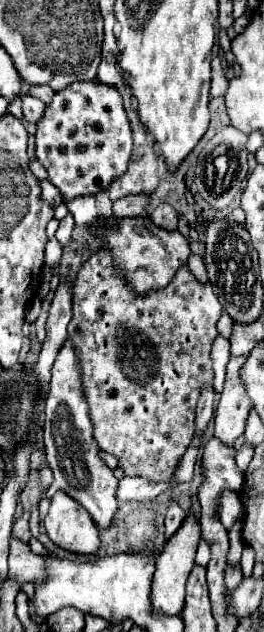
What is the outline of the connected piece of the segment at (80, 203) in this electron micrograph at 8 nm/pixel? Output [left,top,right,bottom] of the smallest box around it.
[65,196,109,224]

